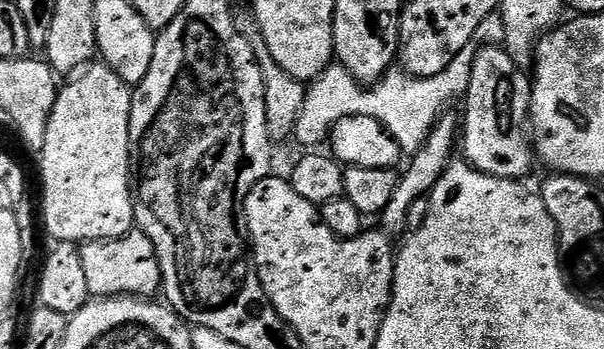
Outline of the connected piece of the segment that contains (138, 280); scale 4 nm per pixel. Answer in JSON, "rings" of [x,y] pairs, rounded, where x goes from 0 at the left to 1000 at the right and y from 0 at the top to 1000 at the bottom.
{"rings":[[[217,662],[190,691],[151,691],[134,705],[132,722],[151,854],[210,848],[248,857],[257,848],[255,837],[260,842],[267,831],[268,779],[265,754],[258,742],[258,708],[252,708],[252,685],[245,685],[245,673],[238,673],[233,662]]]}

